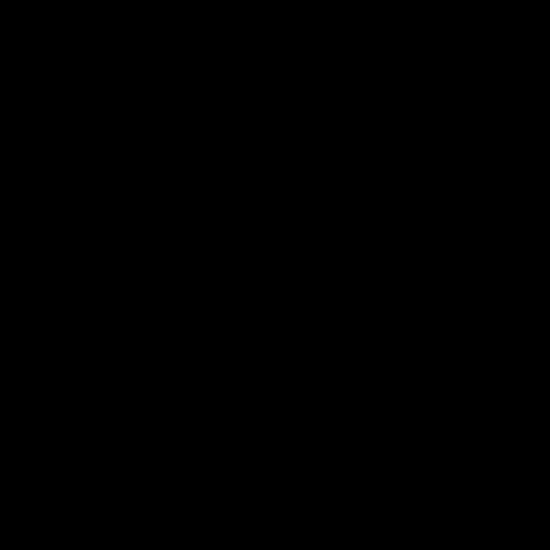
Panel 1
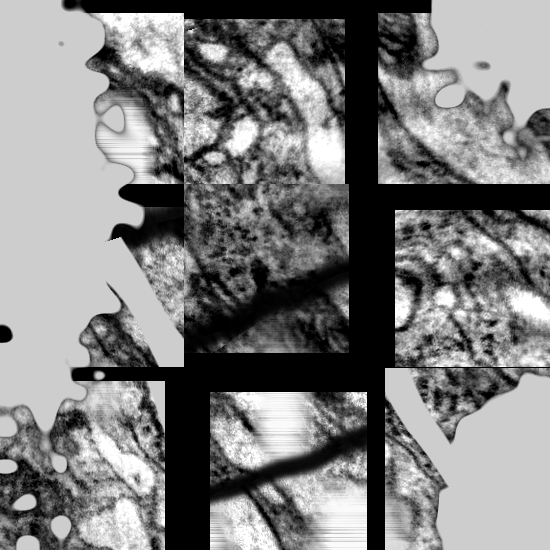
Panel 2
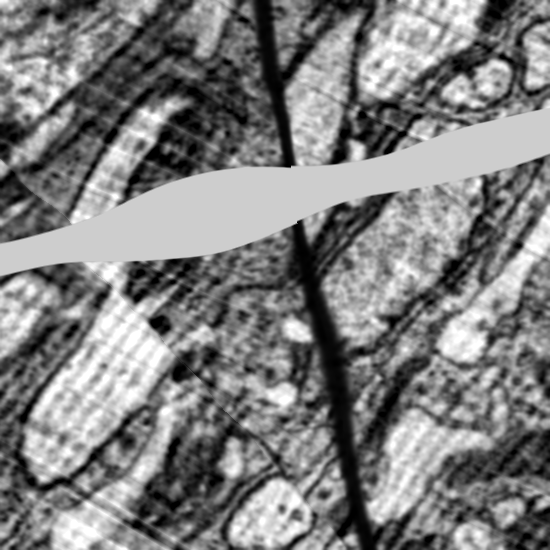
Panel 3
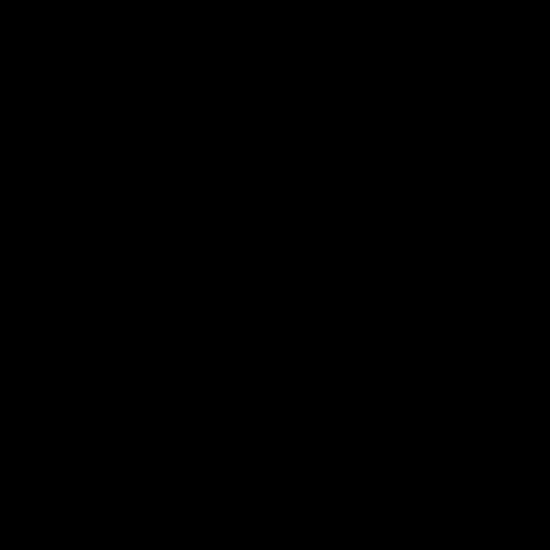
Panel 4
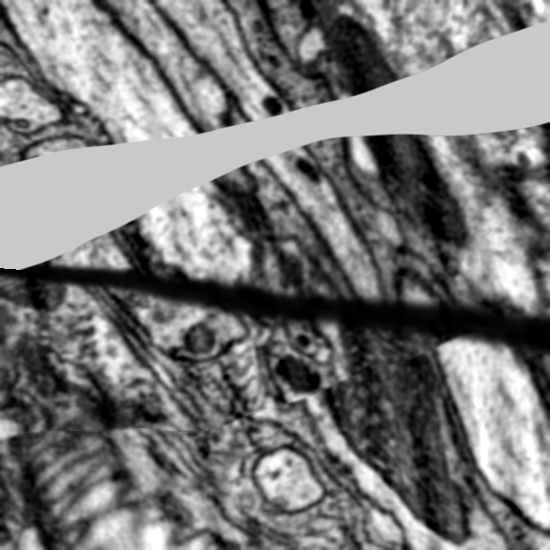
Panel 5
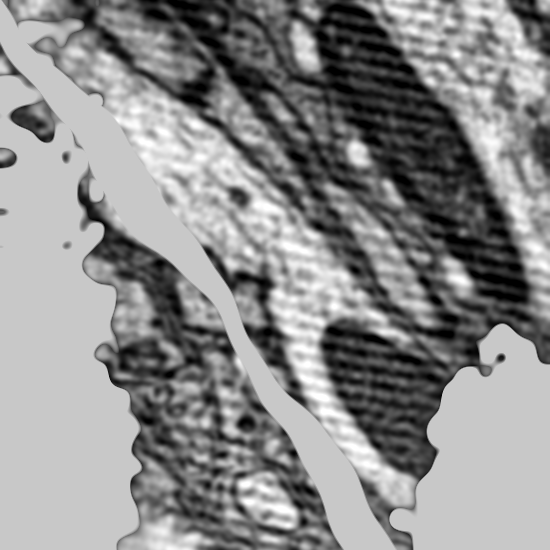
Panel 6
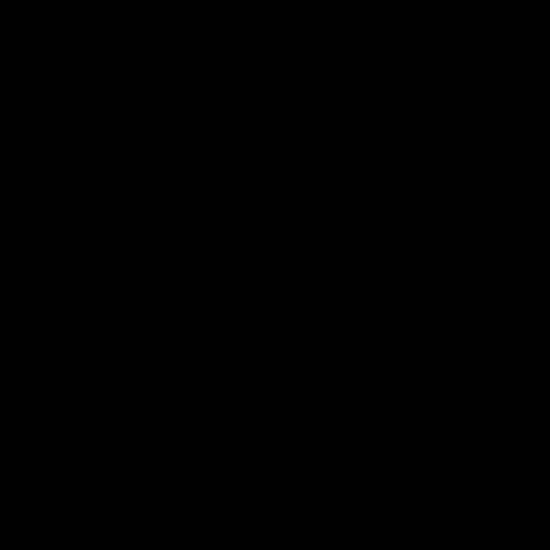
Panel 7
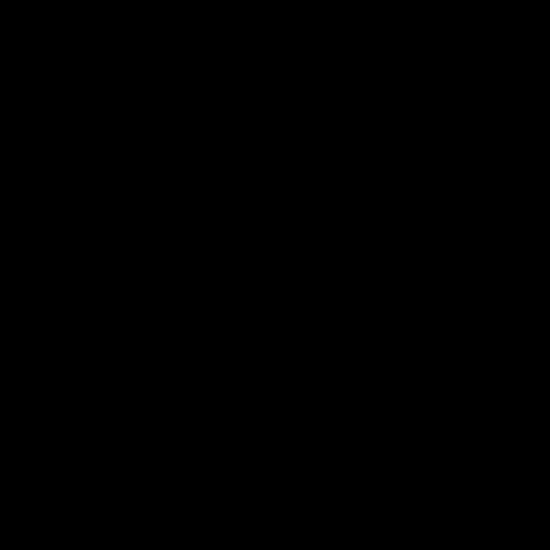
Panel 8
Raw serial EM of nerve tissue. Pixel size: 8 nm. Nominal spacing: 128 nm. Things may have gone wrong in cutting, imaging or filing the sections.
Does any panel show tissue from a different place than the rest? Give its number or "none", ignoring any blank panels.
none

